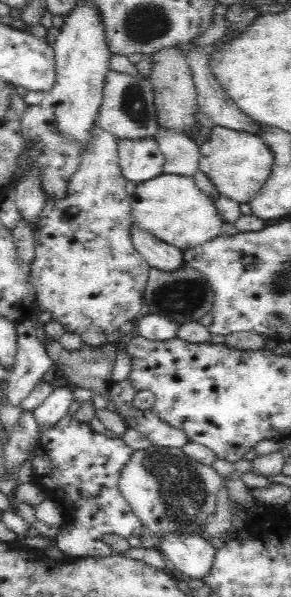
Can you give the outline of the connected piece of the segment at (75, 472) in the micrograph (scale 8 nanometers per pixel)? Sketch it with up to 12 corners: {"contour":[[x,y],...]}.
{"contour":[[65,416],[28,456],[66,510],[52,539],[106,557],[144,524],[117,486],[134,451]]}

